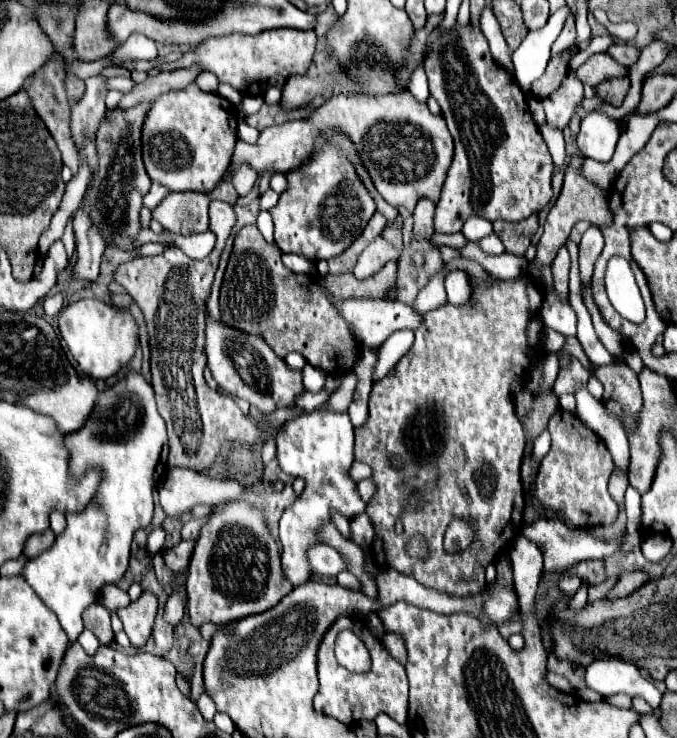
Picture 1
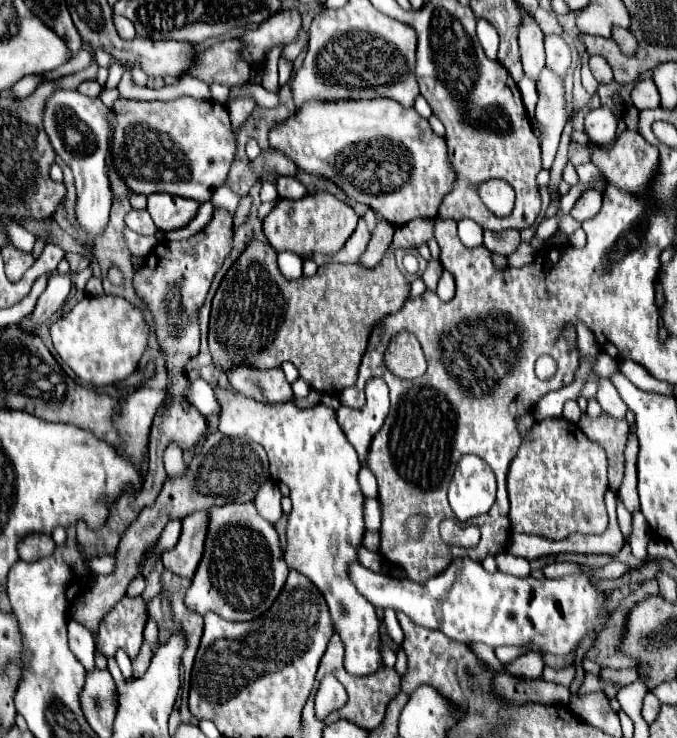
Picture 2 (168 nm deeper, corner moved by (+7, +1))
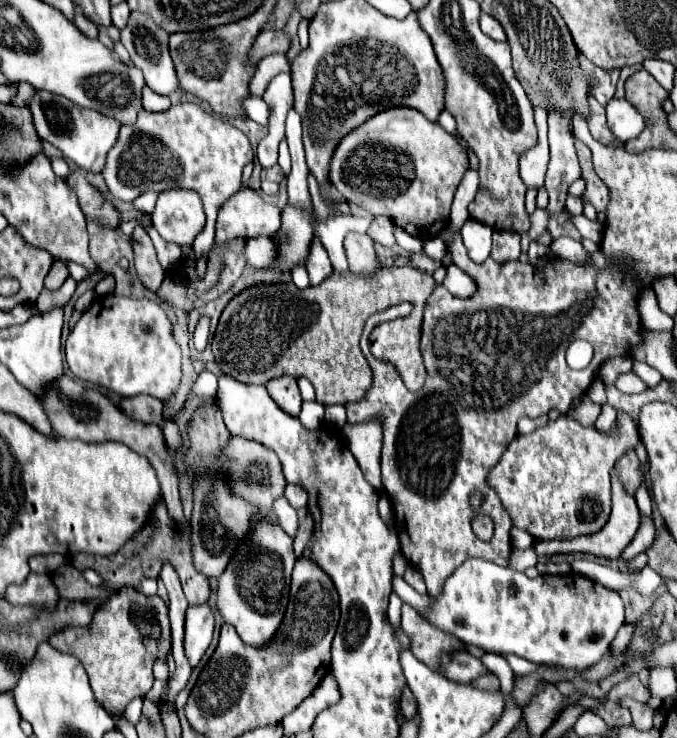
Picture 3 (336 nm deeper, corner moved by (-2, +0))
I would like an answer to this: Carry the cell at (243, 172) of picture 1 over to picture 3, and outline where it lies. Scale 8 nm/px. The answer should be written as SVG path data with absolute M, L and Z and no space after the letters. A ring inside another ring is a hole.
M269 54L257 64L257 72L251 80L251 94L261 96L269 84L269 80L281 72L289 72L289 62L285 54Z

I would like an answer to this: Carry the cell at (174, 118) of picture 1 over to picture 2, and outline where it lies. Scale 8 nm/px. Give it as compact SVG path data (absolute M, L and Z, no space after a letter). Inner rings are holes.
M184 95L172 101L118 99L114 111L114 159L130 193L170 193L210 201L212 191L226 181L236 141L224 105Z

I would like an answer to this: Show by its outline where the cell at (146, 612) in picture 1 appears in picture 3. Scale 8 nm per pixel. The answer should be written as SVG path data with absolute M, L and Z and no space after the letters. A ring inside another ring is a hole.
M121 588L101 608L89 626L69 626L49 636L55 650L73 654L87 670L97 704L111 716L125 710L133 698L143 698L153 684L155 660L167 660L171 652L171 626L167 606L159 596L145 596L135 588Z

